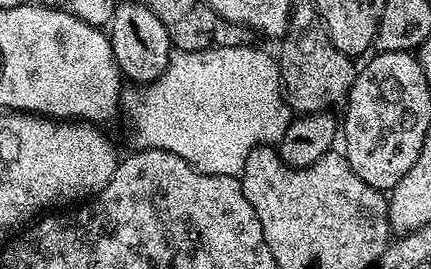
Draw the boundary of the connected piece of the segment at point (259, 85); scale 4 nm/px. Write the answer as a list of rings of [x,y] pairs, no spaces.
[[[251,44],[239,45],[238,47],[213,47],[203,49],[202,51],[176,51],[168,59],[166,71],[162,71],[162,75],[154,82],[143,87],[128,87],[120,94],[120,104],[122,106],[122,117],[128,120],[128,125],[132,128],[132,137],[135,143],[142,149],[161,149],[162,151],[170,151],[174,155],[178,155],[182,159],[186,159],[186,163],[190,163],[199,173],[209,173],[210,175],[230,175],[231,177],[239,177],[246,159],[250,155],[250,151],[255,149],[257,145],[275,146],[282,139],[282,135],[286,131],[288,122],[292,120],[294,113],[289,109],[288,102],[284,96],[282,82],[280,80],[280,61],[272,58],[264,49],[252,49]]]

